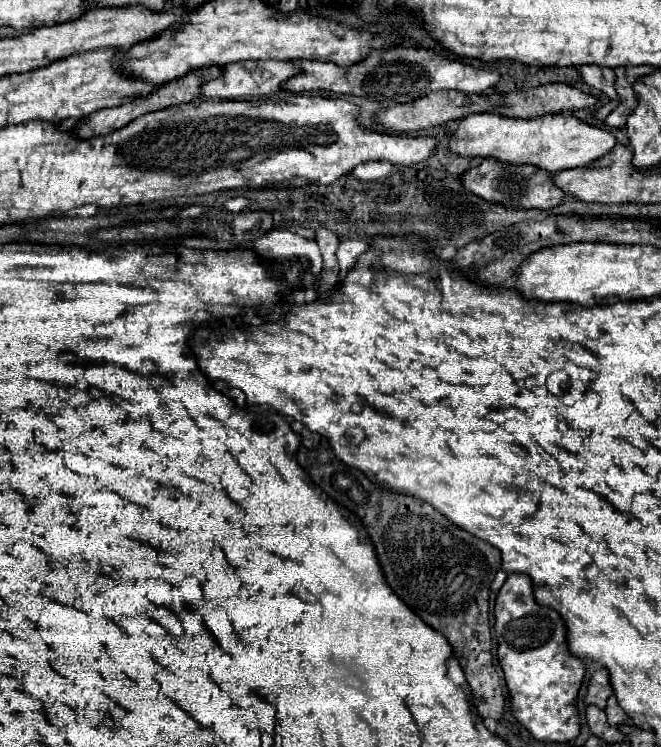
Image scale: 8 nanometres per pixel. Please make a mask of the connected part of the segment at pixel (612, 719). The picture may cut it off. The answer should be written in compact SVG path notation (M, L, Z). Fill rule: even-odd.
M610 696L608 698L608 706L606 706L606 714L608 714L608 722L612 724L612 726L618 726L622 720L624 720L624 712L622 712L622 708L618 706L618 702L616 702L616 696Z

